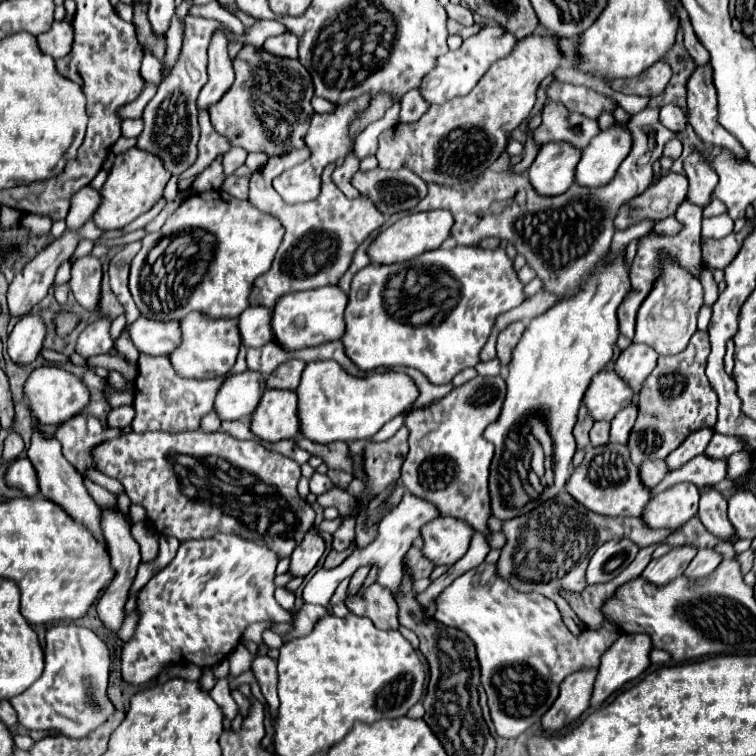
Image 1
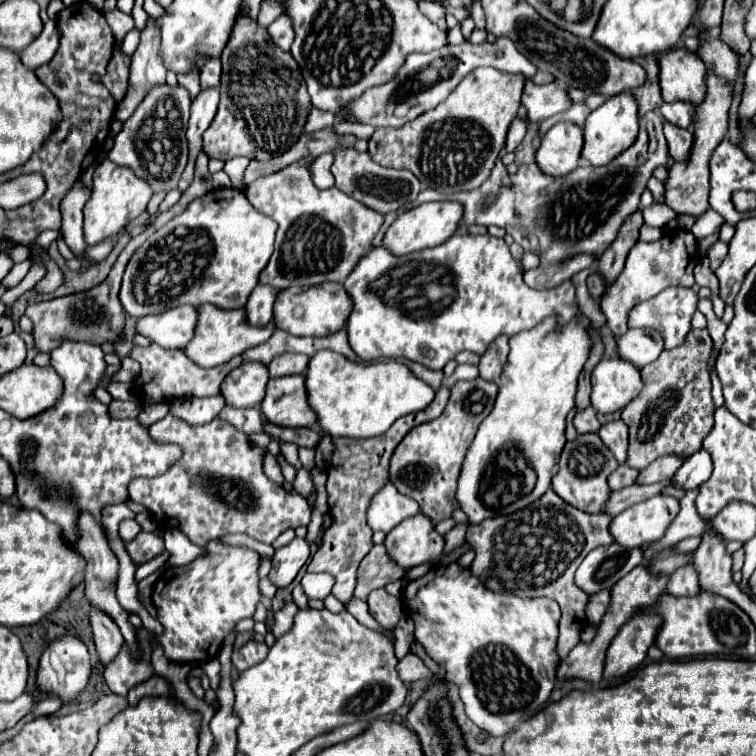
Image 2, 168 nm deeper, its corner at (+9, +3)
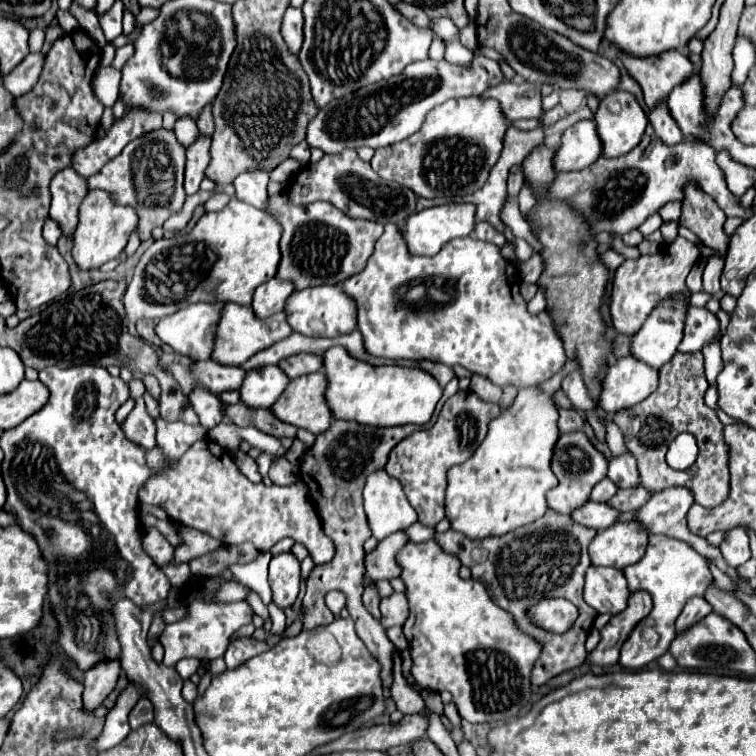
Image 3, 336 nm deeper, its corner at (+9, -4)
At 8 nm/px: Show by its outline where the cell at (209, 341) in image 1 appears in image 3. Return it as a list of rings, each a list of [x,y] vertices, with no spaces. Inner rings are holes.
[[[225,304],[223,310],[221,310],[221,318],[217,322],[217,332],[215,332],[211,360],[217,362],[217,364],[225,364],[225,366],[241,366],[253,354],[257,354],[257,352],[273,346],[275,342],[283,340],[291,332],[293,330],[289,328],[283,312],[279,312],[275,316],[269,316],[267,320],[255,320],[255,314],[251,312],[251,306]]]

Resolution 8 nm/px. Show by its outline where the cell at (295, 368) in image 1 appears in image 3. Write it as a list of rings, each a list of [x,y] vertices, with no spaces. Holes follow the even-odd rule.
[[[295,354],[287,360],[281,360],[279,362],[279,368],[287,374],[287,378],[299,378],[303,374],[309,374],[309,372],[315,372],[315,370],[321,370],[323,366],[323,358],[321,356],[311,356],[311,354]]]

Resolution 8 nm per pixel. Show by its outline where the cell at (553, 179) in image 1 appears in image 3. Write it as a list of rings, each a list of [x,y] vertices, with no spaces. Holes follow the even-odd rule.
[[[581,120],[563,132],[561,146],[553,158],[553,168],[557,172],[577,172],[591,166],[597,158],[599,136],[595,136],[595,122]]]

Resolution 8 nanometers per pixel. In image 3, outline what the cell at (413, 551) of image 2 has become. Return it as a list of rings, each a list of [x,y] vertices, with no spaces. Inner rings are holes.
[[[403,530],[387,536],[379,542],[379,546],[365,556],[365,570],[367,578],[371,580],[393,580],[401,574],[401,566],[397,562],[399,550],[407,544],[407,534]]]

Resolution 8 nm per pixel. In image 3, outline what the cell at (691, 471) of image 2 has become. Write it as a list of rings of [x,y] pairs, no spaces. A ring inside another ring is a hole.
[[[685,486],[665,488],[665,490],[661,490],[659,494],[653,494],[653,498],[651,498],[651,500],[649,500],[641,510],[639,510],[637,520],[643,520],[643,524],[651,524],[651,534],[665,534],[665,536],[673,536],[673,538],[679,538],[679,540],[683,540],[683,542],[691,544],[699,554],[703,554],[703,556],[707,556],[709,560],[713,560],[713,562],[717,564],[717,568],[719,568],[721,572],[725,572],[725,574],[730,576],[741,591],[747,594],[753,594],[754,590],[752,590],[749,584],[738,576],[736,570],[733,570],[731,566],[727,566],[727,562],[723,560],[723,556],[721,556],[719,548],[709,546],[709,542],[707,542],[705,538],[701,538],[701,536],[693,536],[693,534],[689,532],[687,522],[685,522],[685,516],[687,516],[687,512],[689,512],[689,508],[693,506],[693,502],[695,502],[693,492],[691,492],[689,488],[685,488]]]

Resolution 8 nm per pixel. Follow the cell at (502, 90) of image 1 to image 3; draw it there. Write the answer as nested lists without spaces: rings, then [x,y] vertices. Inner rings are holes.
[[[453,98],[427,114],[421,130],[403,142],[375,150],[371,166],[387,180],[411,188],[421,198],[455,198],[477,192],[501,156],[509,120],[495,98]]]

